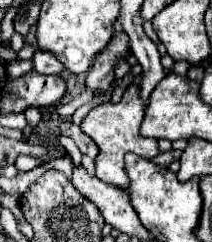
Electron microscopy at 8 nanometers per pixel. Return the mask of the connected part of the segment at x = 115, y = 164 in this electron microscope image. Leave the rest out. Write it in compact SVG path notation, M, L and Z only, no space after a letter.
M132 84L122 100L118 104L114 102L106 102L106 104L100 104L96 106L94 110L90 110L80 128L98 144L100 148L100 154L96 158L96 176L106 182L106 184L112 184L112 186L120 186L120 188L128 188L128 176L124 172L124 154L126 152L134 152L142 158L154 158L160 150L158 150L158 140L154 138L144 138L140 136L140 124L142 124L142 118L144 118L144 100L140 98L140 86L138 84Z

